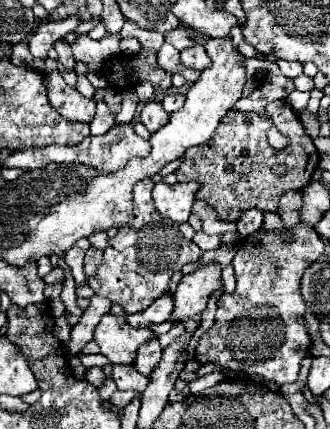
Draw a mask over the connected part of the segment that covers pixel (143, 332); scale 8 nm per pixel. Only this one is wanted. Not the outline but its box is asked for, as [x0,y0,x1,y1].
[93,313,155,363]

